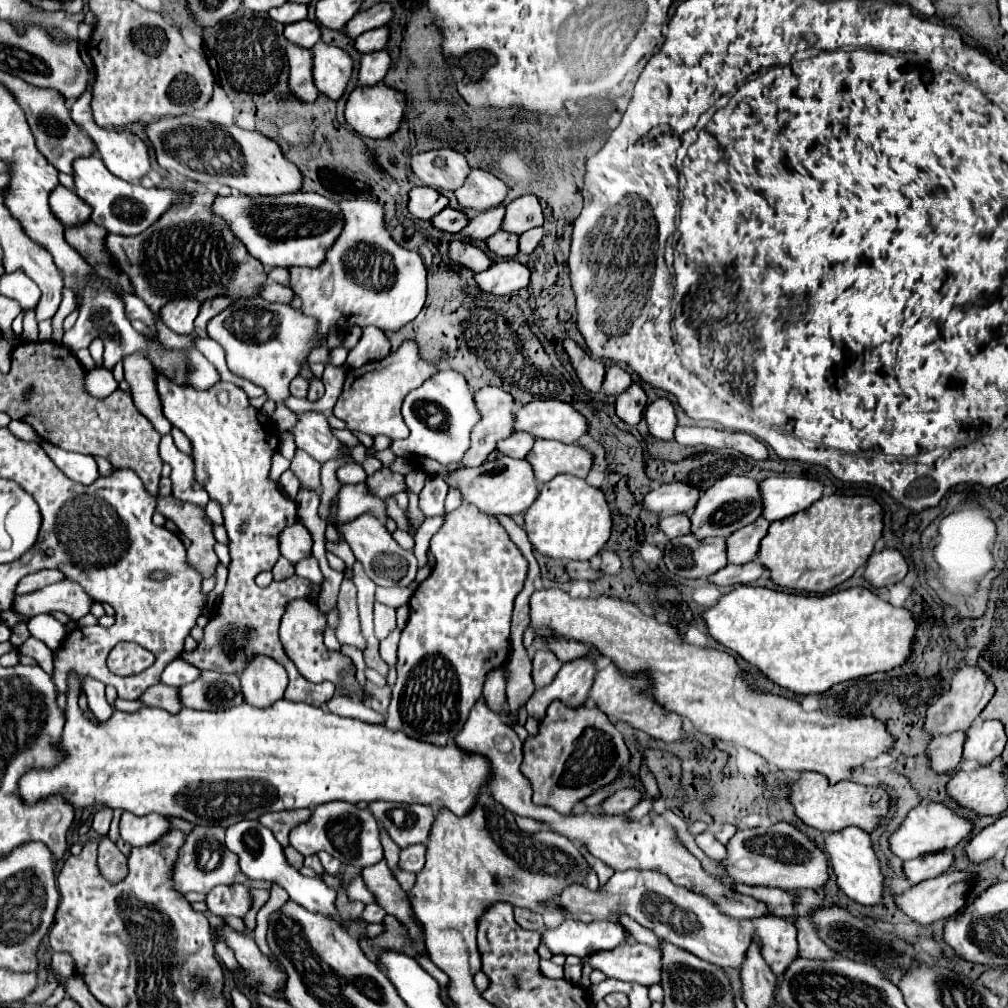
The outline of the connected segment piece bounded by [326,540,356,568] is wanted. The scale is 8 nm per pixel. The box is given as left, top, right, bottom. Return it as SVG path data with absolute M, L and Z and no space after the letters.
M326 540L326 550L332 552L334 556L342 558L348 568L350 568L350 566L354 564L354 560L356 560L354 554L352 554L352 550L350 550L350 546L348 546L344 540L338 540L338 542L328 542L328 540Z

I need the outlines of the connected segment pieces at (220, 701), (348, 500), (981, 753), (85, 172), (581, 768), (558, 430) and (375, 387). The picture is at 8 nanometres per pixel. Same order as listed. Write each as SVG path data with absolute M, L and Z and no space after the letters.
M200 672L200 676L180 688L184 708L192 710L228 710L244 702L236 674Z
M364 484L340 486L336 494L336 522L338 524L352 522L364 512L370 512L376 518L386 516L384 502L380 498L372 498L372 494L368 494Z
M996 720L974 722L966 732L962 758L966 762L978 762L980 766L986 766L992 764L1002 754L1004 744L1006 744L1006 734L1000 722Z
M98 154L88 158L78 158L74 164L74 192L82 198L88 206L92 206L92 222L104 226L110 234L120 236L136 236L152 226L164 212L172 206L190 206L192 194L188 190L170 190L170 188L144 188L142 184L128 184L120 182L106 166L100 162Z
M552 702L552 706L548 706L544 722L540 722L538 736L528 736L528 740L524 742L522 772L532 784L532 802L536 806L550 806L560 814L570 814L576 804L572 800L582 800L604 784L610 784L618 776L618 770L622 764L626 764L626 760L628 748L622 740L622 734L608 722L608 718L604 718L604 714L600 714L600 710L596 710L596 706L584 704L580 706L580 710L564 710L560 702Z
M532 400L514 412L514 430L528 432L534 438L574 444L588 430L588 424L584 422L584 416L578 414L570 404L560 400Z
M404 342L394 354L380 362L364 364L362 368L352 368L346 372L344 390L334 406L334 416L348 424L352 432L364 432L368 436L388 436L388 438L408 438L408 426L400 414L400 402L406 394L428 380L438 366L428 364L420 358L416 342Z

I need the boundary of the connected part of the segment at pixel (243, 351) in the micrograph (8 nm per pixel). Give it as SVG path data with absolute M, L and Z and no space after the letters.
M260 296L238 298L208 322L206 332L224 348L230 370L262 386L270 400L276 403L271 418L278 430L282 432L292 428L298 418L284 405L284 401L290 396L290 382L298 376L300 366L316 346L316 318L304 316L288 304L266 302Z

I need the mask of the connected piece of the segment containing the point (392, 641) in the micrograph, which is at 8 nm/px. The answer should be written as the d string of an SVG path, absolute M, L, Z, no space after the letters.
M396 628L386 640L380 642L380 656L384 662L388 662L390 666L396 664L396 648L398 648L398 638L400 638L400 630Z

